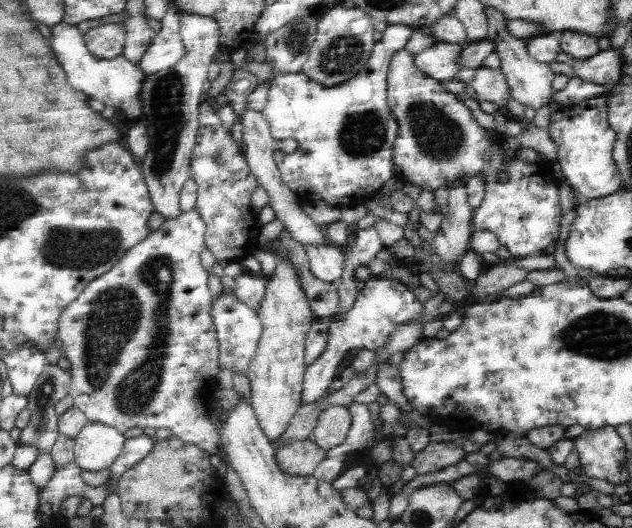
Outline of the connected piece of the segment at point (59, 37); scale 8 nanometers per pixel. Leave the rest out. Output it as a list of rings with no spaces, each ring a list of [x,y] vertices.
[[[63,21],[51,27],[49,45],[56,53],[57,60],[70,81],[70,87],[82,91],[90,98],[104,103],[105,106],[112,106],[118,113],[126,116],[126,124],[136,123],[142,119],[144,111],[140,88],[148,75],[132,61],[128,61],[123,53],[115,58],[95,58],[86,47],[83,34],[78,27]]]

